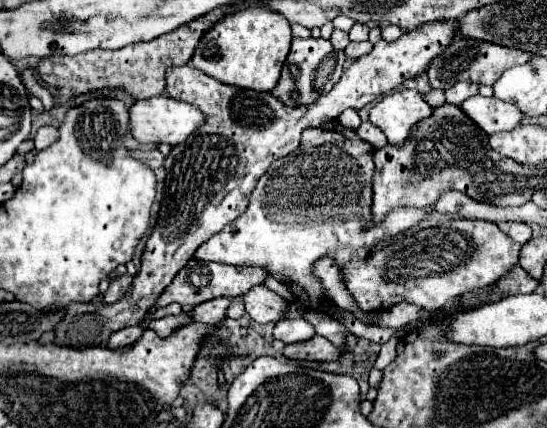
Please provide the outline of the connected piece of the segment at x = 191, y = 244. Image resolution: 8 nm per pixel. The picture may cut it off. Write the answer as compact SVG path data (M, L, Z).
M435 21L421 25L415 31L407 31L393 43L379 41L371 53L359 57L349 69L345 69L343 77L329 93L321 95L315 103L301 107L287 107L271 93L225 85L193 65L169 67L165 73L167 95L199 107L205 115L205 125L191 133L185 143L175 145L165 159L167 177L159 219L145 243L141 271L131 283L133 289L113 305L71 303L67 317L57 325L57 343L75 349L105 345L111 333L143 321L145 313L155 305L179 269L187 265L197 247L247 209L249 195L269 165L299 147L303 129L335 121L349 107L359 111L377 97L389 95L403 81L421 75L429 61L441 55L451 43L453 35L455 21Z

